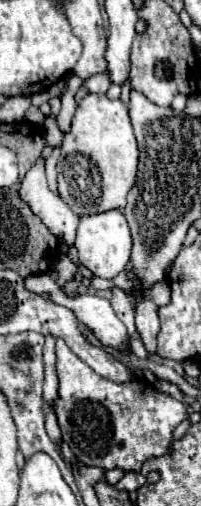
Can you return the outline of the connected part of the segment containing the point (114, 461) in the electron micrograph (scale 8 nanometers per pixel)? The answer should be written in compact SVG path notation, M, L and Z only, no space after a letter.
M57 338L57 376L59 392L53 402L57 422L63 440L85 466L141 472L145 458L163 456L169 450L173 430L185 420L185 406L179 400L145 382L115 384L105 380L75 356L61 338Z

